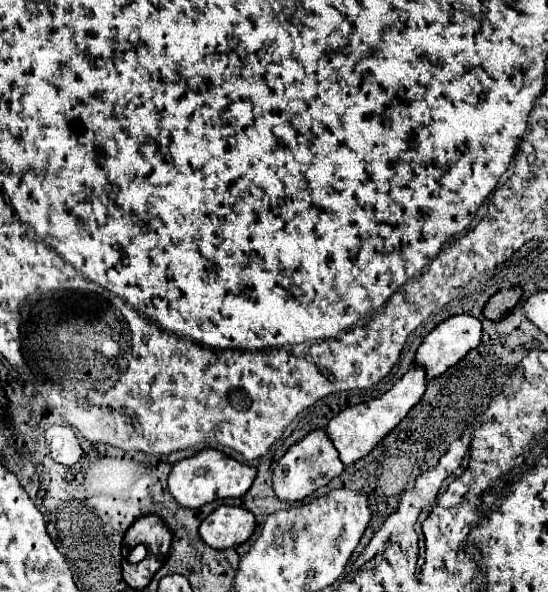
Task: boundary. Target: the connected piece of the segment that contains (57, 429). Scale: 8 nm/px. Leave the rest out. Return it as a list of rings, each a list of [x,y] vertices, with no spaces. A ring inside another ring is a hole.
[[[62,424],[50,426],[46,430],[46,446],[50,448],[52,458],[66,466],[76,464],[82,456],[80,442],[70,426],[62,426]]]

